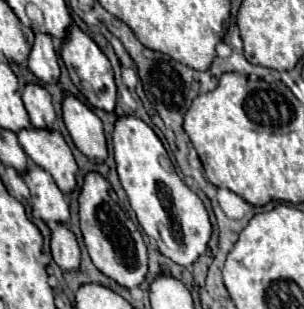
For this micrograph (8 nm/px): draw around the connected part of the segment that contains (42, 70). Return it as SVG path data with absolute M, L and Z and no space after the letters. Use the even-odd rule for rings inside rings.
M36 34L34 44L28 56L28 68L42 80L42 82L58 82L60 66L58 56L54 50L54 40L50 34Z

